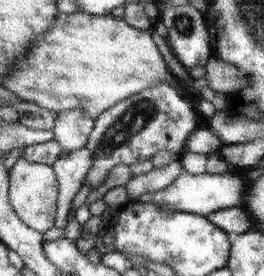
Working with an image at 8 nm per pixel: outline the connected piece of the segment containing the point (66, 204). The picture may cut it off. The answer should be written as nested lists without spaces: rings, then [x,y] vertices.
[[[87,148],[62,152],[61,159],[52,167],[59,181],[54,226],[63,231],[68,221],[69,208],[75,194],[83,187],[85,175],[92,164],[91,150]]]

